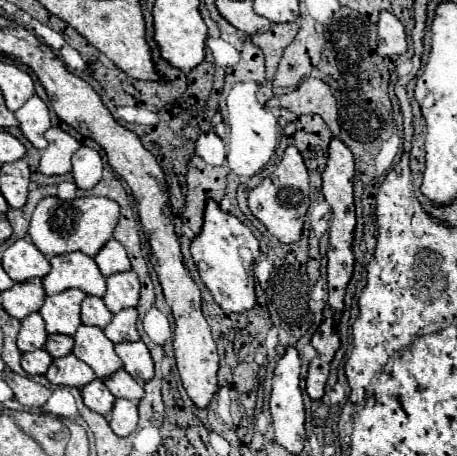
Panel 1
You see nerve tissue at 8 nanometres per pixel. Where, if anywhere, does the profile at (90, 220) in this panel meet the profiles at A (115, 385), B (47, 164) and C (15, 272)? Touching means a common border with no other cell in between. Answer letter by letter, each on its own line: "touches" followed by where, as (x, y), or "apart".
A: apart
B: apart
C: touches (37, 247)

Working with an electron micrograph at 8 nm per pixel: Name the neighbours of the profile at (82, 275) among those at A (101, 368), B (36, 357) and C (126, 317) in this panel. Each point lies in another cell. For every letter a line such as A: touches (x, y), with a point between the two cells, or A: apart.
A: apart
B: apart
C: apart

